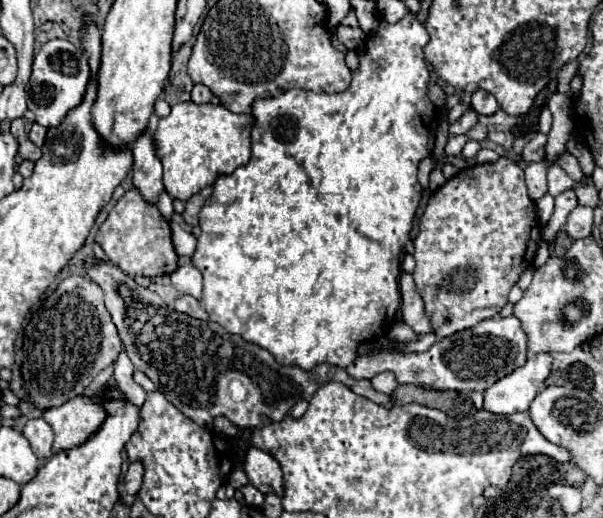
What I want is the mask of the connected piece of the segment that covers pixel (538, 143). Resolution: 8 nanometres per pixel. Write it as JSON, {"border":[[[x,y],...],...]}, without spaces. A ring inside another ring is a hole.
{"border":[[[536,135],[534,139],[530,139],[522,151],[522,159],[524,161],[542,161],[544,159],[544,143],[546,143],[546,135]]]}

